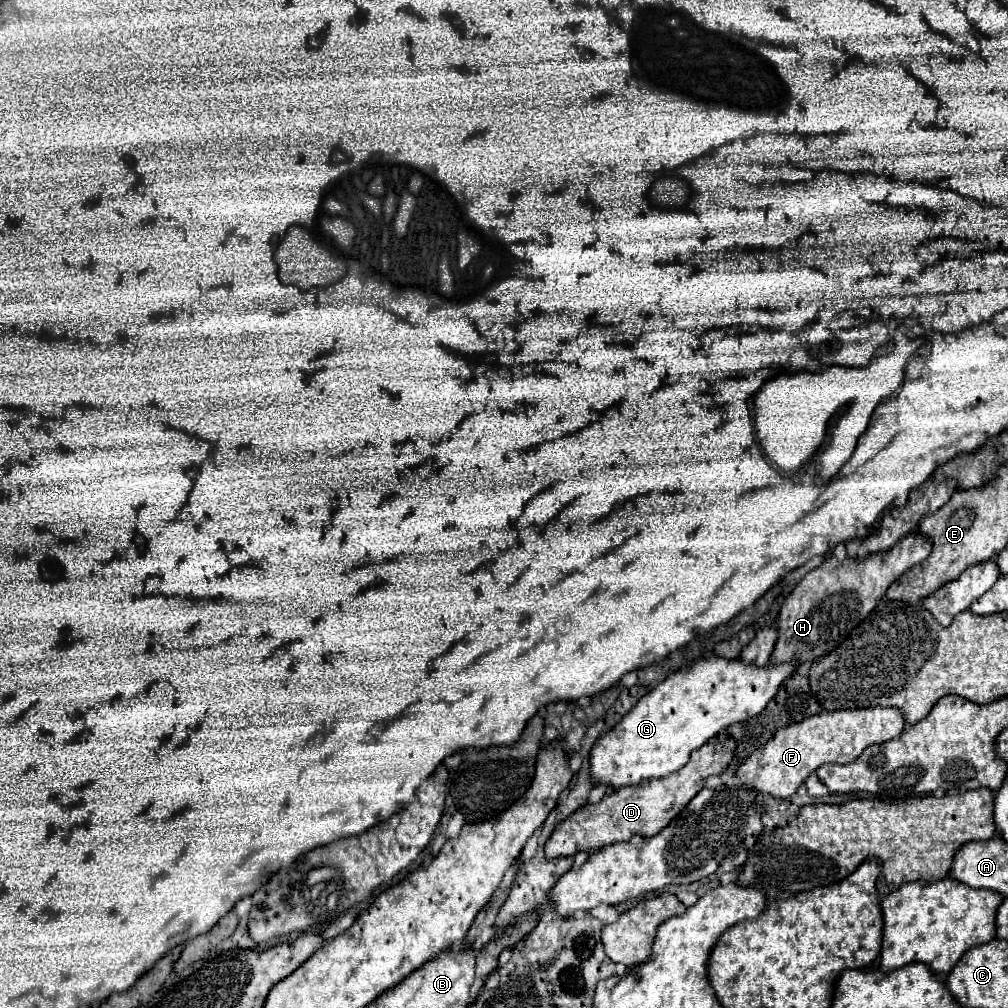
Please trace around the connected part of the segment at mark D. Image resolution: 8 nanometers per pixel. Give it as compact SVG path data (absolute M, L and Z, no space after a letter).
M718 734L702 748L692 752L690 762L668 778L656 778L656 782L644 782L644 786L628 786L628 790L614 790L606 794L598 804L586 804L578 808L570 818L556 826L546 842L546 856L572 856L582 850L600 850L614 842L628 842L634 834L654 836L704 788L708 776L722 774L732 762L736 752L736 740L728 734Z

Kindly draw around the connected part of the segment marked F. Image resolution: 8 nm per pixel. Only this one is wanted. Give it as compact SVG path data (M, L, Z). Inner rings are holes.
M848 708L838 712L822 712L798 724L778 728L776 734L762 748L742 760L736 776L742 780L744 786L754 788L762 794L788 798L796 794L800 784L822 764L848 764L856 760L858 754L870 744L898 738L904 726L906 722L900 708Z

